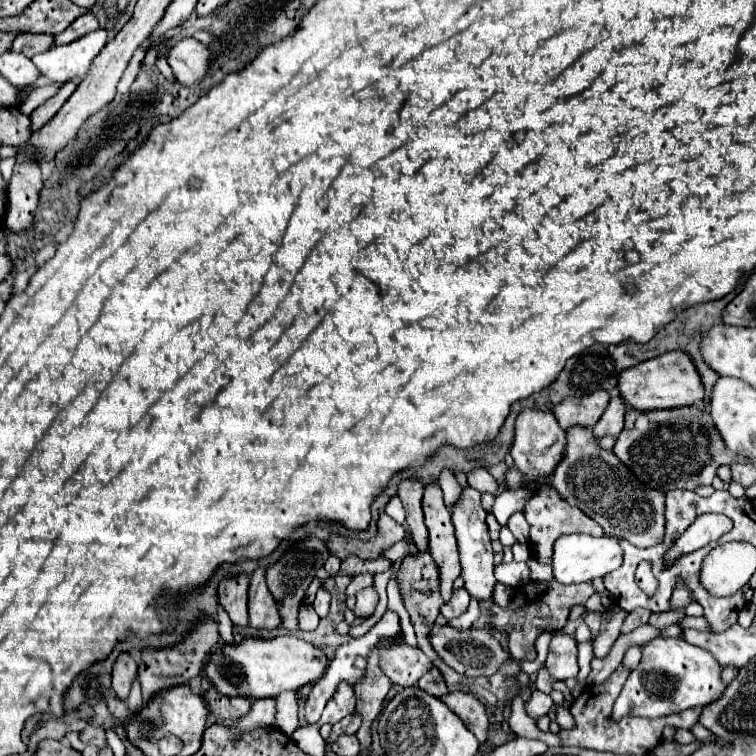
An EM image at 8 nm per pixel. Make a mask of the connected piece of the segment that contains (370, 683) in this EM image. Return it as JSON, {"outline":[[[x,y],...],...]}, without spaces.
{"outline":[[[374,647],[374,651],[368,657],[366,677],[354,687],[356,709],[364,717],[364,723],[356,733],[356,737],[360,739],[362,755],[368,755],[368,747],[370,747],[370,741],[372,741],[370,739],[370,723],[382,711],[382,701],[384,701],[388,689],[390,689],[390,679],[380,671],[380,667],[378,667],[378,647]]]}

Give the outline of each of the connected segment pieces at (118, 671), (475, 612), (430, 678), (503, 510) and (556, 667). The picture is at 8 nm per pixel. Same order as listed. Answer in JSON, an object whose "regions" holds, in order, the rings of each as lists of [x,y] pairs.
{"regions":[[[[120,653],[112,667],[112,691],[116,693],[116,697],[120,697],[120,699],[128,697],[136,671],[138,671],[136,661],[128,653]]],[[[470,599],[470,607],[468,607],[468,611],[466,611],[464,615],[456,617],[454,621],[450,621],[450,625],[454,625],[456,629],[470,629],[470,627],[478,621],[478,617],[480,617],[480,605],[478,605],[478,601]]],[[[432,667],[420,681],[418,681],[418,687],[428,691],[430,695],[434,697],[442,697],[444,693],[448,693],[446,689],[446,681],[442,677],[442,673],[438,673],[438,667]]],[[[528,487],[518,489],[518,491],[510,491],[510,489],[502,491],[502,493],[496,497],[494,507],[492,507],[492,513],[494,513],[494,517],[498,519],[498,523],[500,523],[500,525],[506,525],[508,517],[510,517],[512,513],[516,513],[516,511],[522,511],[524,505],[526,505],[526,501],[528,501],[532,495],[534,495],[534,491],[528,489]]],[[[554,633],[550,641],[550,653],[546,659],[546,667],[554,679],[570,679],[576,677],[578,667],[578,643],[572,635]]]]}

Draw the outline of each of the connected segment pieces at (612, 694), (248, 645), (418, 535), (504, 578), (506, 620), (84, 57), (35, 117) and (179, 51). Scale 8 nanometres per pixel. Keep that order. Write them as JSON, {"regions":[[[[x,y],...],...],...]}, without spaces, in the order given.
{"regions":[[[[618,667],[610,679],[606,679],[600,685],[588,685],[582,695],[578,697],[578,701],[570,707],[570,713],[576,721],[574,729],[562,729],[558,731],[560,743],[564,747],[568,745],[578,745],[578,747],[586,747],[586,749],[596,749],[596,751],[612,751],[612,753],[626,753],[626,755],[646,755],[652,753],[652,749],[660,743],[662,739],[662,729],[666,725],[676,727],[676,729],[690,729],[692,725],[696,725],[702,707],[694,707],[694,709],[686,709],[682,713],[670,715],[670,717],[662,717],[662,719],[642,719],[642,717],[624,717],[620,721],[612,719],[612,707],[616,697],[620,695],[622,689],[622,681],[626,681],[628,677],[628,669],[626,667]]],[[[278,635],[274,639],[246,637],[240,643],[222,643],[206,657],[202,673],[210,677],[214,689],[226,697],[278,697],[282,691],[296,691],[306,683],[322,677],[326,673],[326,657],[314,645],[294,637]]],[[[404,479],[398,485],[398,497],[404,503],[406,511],[406,525],[412,531],[414,545],[422,551],[428,547],[428,529],[424,525],[424,515],[422,515],[422,491],[424,485],[418,479]]],[[[502,562],[495,566],[494,575],[498,582],[511,588],[517,588],[530,581],[530,570],[526,562]]],[[[548,581],[548,583],[530,583],[524,587],[524,597],[528,599],[528,605],[514,605],[514,601],[506,607],[500,609],[498,605],[492,605],[492,625],[496,629],[506,629],[508,631],[508,647],[510,647],[510,655],[514,659],[528,659],[534,661],[536,659],[536,649],[534,649],[534,637],[530,635],[530,629],[538,629],[536,635],[540,635],[542,631],[560,631],[566,623],[568,623],[568,613],[574,605],[582,605],[586,603],[586,599],[594,593],[594,587],[590,583],[582,583],[582,585],[560,585],[556,581]]],[[[100,27],[68,45],[52,45],[46,53],[36,55],[32,61],[50,81],[82,79],[90,69],[90,61],[102,51],[104,45],[106,29]]],[[[66,83],[54,97],[50,97],[44,105],[36,107],[34,113],[30,115],[30,119],[32,119],[32,131],[36,131],[36,129],[40,129],[44,123],[48,123],[48,121],[58,113],[60,105],[64,105],[64,101],[74,93],[74,89],[76,89],[76,83]]],[[[182,39],[168,51],[168,63],[182,85],[194,85],[206,77],[210,71],[210,63],[214,63],[214,55],[208,45],[198,39]]]]}

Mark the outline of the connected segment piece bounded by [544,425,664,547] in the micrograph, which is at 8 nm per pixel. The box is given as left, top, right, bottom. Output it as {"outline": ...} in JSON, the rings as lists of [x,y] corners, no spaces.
{"outline":[[[574,425],[566,431],[566,453],[564,453],[560,465],[556,465],[550,479],[544,481],[544,485],[556,489],[560,493],[560,497],[564,497],[566,503],[582,509],[612,537],[622,537],[636,547],[652,547],[652,545],[660,543],[664,537],[664,493],[644,487],[634,475],[630,475],[630,471],[618,461],[618,457],[612,451],[600,449],[600,445],[590,429]]]}

